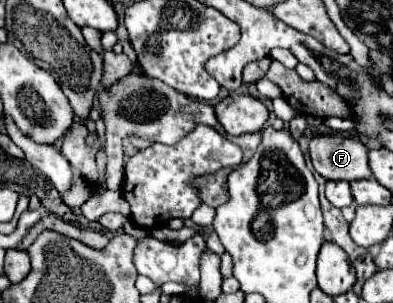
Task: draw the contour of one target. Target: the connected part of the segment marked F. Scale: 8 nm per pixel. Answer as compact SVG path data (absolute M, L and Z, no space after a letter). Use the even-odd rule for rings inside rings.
M340 134L314 136L310 140L310 158L314 170L326 180L362 180L372 178L368 166L368 148L358 138Z

